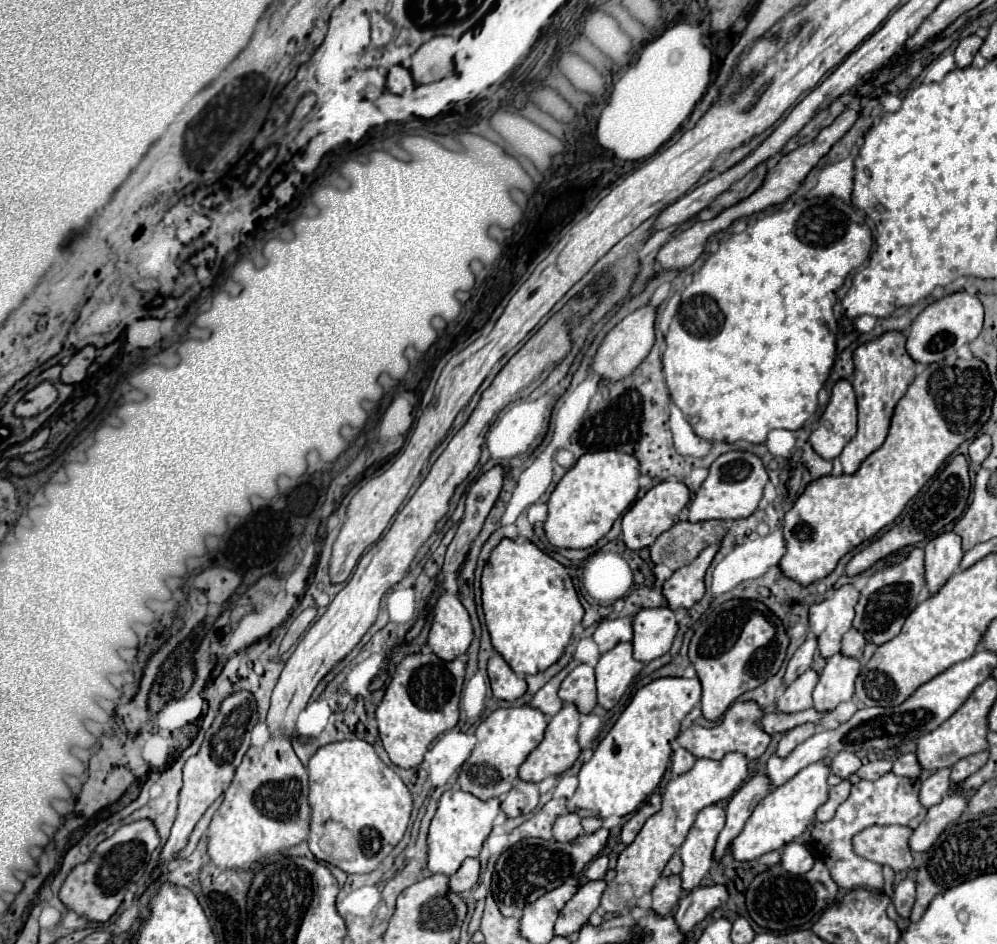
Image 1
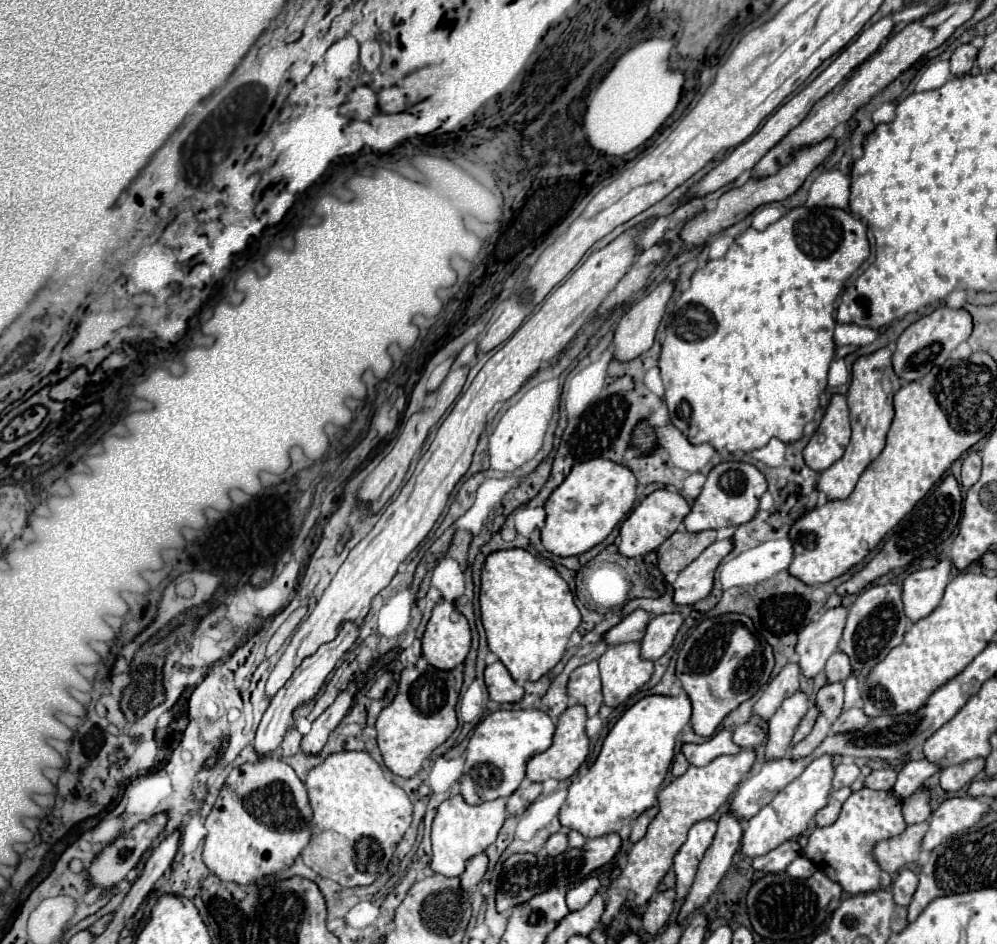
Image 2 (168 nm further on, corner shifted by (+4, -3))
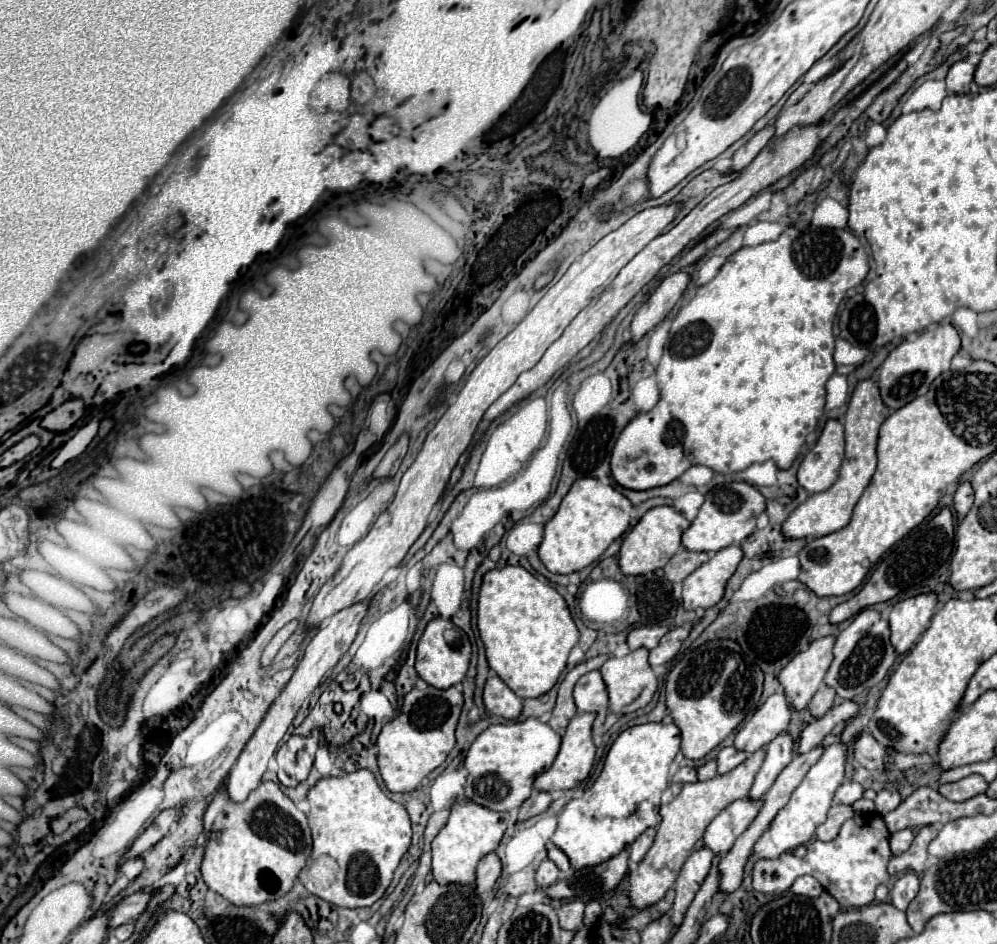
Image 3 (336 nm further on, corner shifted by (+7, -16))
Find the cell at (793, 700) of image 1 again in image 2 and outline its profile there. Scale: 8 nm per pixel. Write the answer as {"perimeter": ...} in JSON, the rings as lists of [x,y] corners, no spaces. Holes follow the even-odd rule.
{"perimeter":[[[796,691],[778,707],[778,711],[768,721],[766,759],[778,759],[786,755],[794,729],[798,727],[800,719],[806,715],[810,705],[810,697],[804,691]]]}

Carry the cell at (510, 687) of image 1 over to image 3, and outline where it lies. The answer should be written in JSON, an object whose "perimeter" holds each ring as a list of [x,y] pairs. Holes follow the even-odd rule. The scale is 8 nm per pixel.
{"perimeter":[[[499,676],[487,678],[483,700],[485,700],[485,709],[489,714],[503,716],[507,720],[515,720],[521,714],[523,700],[515,696]]]}

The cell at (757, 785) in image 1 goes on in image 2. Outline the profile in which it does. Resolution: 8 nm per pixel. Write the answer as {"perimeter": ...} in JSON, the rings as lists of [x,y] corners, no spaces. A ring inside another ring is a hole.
{"perimeter":[[[726,811],[718,819],[718,831],[714,835],[712,845],[708,847],[704,859],[700,861],[696,881],[682,905],[682,911],[678,915],[678,921],[682,923],[696,907],[704,905],[720,879],[726,875],[726,871],[732,865],[732,857],[736,849],[740,847],[742,839],[742,823],[738,817],[734,817],[732,811]]]}

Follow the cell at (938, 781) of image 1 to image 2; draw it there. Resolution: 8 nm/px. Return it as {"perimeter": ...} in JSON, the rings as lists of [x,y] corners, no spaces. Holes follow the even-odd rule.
{"perimeter":[[[920,787],[914,795],[910,795],[910,799],[902,801],[902,811],[904,811],[904,819],[908,825],[914,823],[922,823],[930,817],[932,807],[930,807],[930,789],[928,787]]]}

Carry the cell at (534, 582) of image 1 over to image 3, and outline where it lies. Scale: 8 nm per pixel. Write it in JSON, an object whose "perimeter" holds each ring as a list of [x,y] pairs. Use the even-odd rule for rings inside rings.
{"perimeter":[[[521,566],[495,568],[483,576],[477,626],[489,668],[497,672],[519,698],[539,698],[547,694],[565,670],[567,656],[579,640],[579,630],[563,596]]]}

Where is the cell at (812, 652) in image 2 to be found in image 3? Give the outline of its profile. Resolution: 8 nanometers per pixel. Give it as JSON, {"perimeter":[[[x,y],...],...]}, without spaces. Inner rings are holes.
{"perimeter":[[[825,636],[811,642],[811,646],[805,652],[799,652],[781,670],[779,682],[793,710],[807,708],[813,694],[823,686],[823,676],[831,666],[833,642],[835,642],[833,636]]]}

